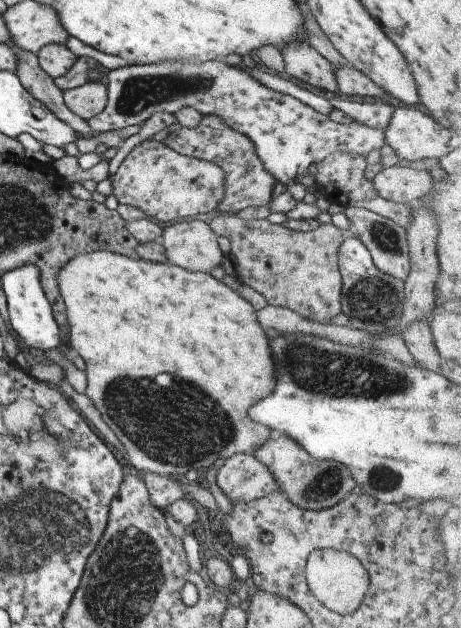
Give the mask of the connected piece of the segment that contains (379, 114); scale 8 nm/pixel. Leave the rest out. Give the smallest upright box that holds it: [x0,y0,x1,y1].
[328,96,394,130]

